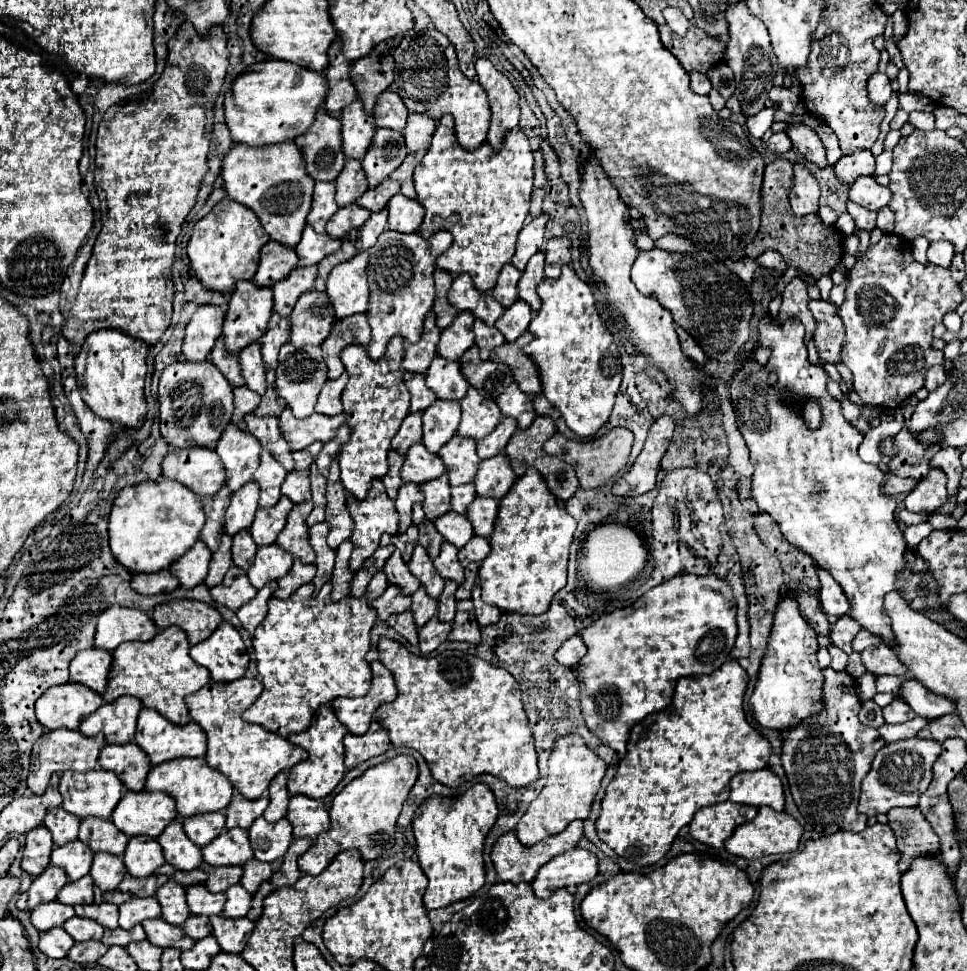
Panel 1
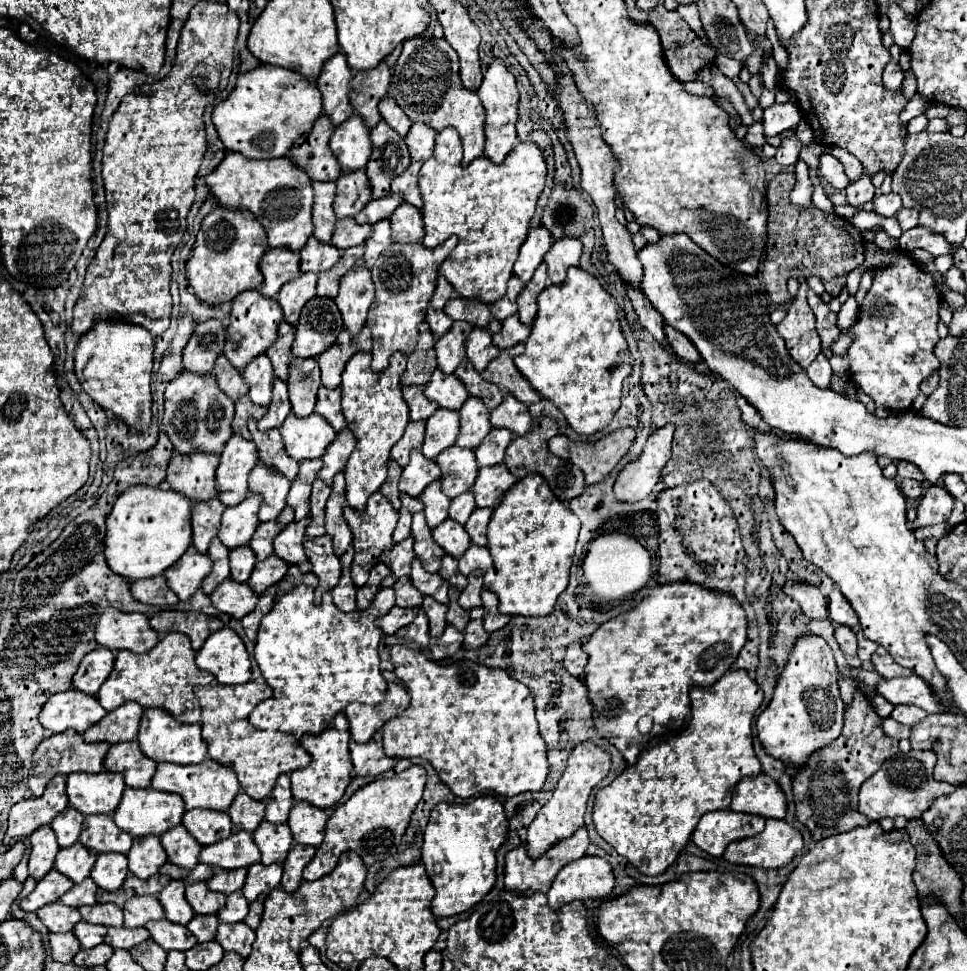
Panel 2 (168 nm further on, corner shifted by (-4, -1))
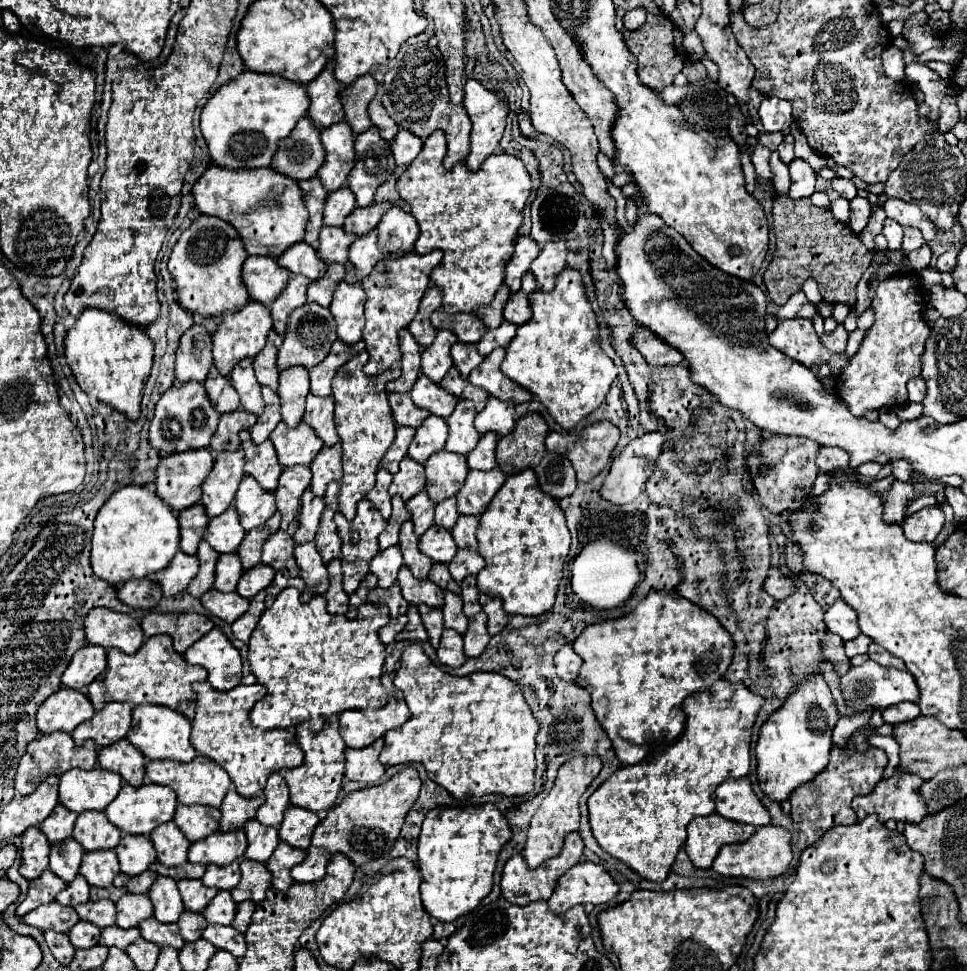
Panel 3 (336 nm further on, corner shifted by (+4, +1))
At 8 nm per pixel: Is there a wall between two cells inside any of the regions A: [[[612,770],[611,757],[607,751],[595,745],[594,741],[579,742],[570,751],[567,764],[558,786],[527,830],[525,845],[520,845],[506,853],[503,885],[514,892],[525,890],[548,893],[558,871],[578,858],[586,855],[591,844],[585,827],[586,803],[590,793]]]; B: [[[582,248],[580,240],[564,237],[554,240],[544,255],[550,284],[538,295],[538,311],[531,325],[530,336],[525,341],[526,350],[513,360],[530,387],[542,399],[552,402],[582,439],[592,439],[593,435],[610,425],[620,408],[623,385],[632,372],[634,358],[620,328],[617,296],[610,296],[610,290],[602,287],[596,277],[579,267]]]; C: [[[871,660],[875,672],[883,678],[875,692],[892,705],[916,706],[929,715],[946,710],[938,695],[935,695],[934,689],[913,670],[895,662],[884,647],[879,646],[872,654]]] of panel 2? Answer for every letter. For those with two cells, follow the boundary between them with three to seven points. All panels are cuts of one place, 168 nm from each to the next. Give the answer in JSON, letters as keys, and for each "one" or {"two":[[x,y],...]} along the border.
{"A":{"two":[[584,826],[582,825],[572,835],[554,843],[535,859],[526,852],[525,845]]},"B":{"two":[[578,266],[571,266],[566,271],[566,275],[561,283],[550,284]]},"C":{"two":[[915,673],[899,677],[883,679]]}}

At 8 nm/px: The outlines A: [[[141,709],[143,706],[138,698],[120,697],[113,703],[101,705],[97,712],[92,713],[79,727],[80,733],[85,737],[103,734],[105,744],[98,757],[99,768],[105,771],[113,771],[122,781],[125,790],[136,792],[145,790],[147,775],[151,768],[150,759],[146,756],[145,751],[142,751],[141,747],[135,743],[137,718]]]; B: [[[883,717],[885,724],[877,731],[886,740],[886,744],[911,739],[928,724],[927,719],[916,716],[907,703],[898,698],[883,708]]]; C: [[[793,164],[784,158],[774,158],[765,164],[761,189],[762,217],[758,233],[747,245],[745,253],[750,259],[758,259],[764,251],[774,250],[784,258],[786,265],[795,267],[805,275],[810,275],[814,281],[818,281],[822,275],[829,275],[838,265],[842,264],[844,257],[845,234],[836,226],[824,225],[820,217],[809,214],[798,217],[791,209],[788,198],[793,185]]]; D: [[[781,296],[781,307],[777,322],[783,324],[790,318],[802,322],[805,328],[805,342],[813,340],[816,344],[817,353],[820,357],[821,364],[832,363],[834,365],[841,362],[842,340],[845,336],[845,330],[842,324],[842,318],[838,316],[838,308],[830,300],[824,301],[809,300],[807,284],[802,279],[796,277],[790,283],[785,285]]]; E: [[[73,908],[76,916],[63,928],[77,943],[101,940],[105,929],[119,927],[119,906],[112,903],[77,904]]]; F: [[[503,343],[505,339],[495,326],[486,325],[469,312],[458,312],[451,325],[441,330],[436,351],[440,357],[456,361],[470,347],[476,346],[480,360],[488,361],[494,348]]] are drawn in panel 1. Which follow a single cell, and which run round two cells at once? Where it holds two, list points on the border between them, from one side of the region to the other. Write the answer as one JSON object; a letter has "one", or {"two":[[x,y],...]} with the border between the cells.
{"A":{"two":[[134,742],[119,744],[105,744]]},"B":{"two":[[916,716],[904,722],[885,723]]},"C":"one","D":{"two":[[809,300],[807,306],[815,324],[813,339]]},"E":{"two":[[76,916],[92,918],[105,928]]},"F":{"two":[[475,318],[472,324],[474,345]]}}

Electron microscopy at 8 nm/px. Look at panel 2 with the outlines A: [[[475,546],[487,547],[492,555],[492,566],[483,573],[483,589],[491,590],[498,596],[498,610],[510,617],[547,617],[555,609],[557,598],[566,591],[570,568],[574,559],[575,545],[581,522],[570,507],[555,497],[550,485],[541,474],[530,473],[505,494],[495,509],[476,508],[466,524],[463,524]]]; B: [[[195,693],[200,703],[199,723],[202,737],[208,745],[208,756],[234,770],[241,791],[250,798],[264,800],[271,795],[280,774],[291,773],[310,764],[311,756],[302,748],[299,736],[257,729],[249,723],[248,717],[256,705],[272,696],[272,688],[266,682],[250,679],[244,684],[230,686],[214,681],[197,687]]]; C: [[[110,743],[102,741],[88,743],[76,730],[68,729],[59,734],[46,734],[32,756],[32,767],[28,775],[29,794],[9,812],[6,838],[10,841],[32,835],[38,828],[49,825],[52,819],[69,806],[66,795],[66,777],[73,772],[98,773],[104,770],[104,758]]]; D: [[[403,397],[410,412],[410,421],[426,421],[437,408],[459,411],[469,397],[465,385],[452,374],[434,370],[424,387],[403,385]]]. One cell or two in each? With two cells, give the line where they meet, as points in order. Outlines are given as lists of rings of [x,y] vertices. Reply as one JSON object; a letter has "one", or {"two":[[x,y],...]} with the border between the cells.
{"A":{"two":[[493,509],[486,527],[487,546]]},"B":"one","C":{"two":[[65,777],[58,773],[45,786],[41,794],[38,796],[29,795]]},"D":{"two":[[423,387],[423,394],[433,400],[438,407]]}}

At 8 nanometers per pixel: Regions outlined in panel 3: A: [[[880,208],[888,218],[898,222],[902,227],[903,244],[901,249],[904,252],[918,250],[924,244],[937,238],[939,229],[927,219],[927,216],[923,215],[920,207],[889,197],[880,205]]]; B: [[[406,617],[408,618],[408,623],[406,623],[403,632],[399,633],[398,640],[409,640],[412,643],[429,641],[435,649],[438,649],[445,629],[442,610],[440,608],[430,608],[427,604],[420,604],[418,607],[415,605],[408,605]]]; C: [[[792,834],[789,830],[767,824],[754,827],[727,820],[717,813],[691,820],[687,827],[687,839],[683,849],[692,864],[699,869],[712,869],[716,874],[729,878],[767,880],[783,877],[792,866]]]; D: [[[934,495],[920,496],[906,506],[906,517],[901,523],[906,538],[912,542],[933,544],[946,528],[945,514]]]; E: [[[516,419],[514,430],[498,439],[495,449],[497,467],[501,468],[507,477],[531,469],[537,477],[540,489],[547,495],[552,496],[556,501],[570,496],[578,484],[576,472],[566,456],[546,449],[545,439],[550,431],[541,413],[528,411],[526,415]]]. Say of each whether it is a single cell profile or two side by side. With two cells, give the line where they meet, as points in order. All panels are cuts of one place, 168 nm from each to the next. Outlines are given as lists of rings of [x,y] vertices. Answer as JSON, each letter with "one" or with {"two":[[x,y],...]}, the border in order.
{"A":{"two":[[903,229],[909,226],[916,227],[926,242]]},"B":{"two":[[418,607],[417,611],[429,640]]},"C":{"two":[[757,827],[744,841],[725,844],[713,859],[711,867]]},"D":{"two":[[936,505],[922,507],[907,517]]},"E":"one"}

